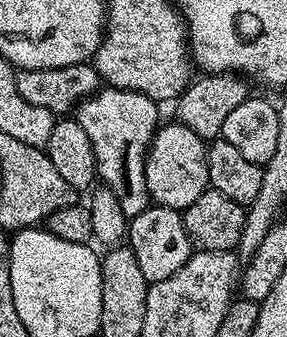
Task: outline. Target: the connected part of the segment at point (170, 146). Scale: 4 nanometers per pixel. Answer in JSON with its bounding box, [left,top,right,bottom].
[145,122,209,210]

